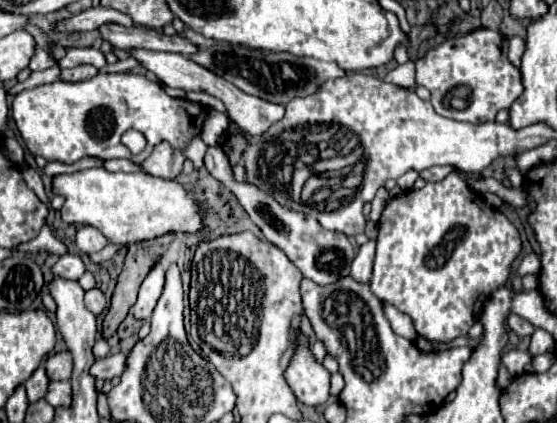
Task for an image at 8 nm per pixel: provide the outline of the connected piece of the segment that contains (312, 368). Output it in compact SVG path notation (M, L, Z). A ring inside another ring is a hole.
M299 335L299 349L293 355L285 377L299 403L315 407L327 401L329 373L321 363L313 359L303 335Z

